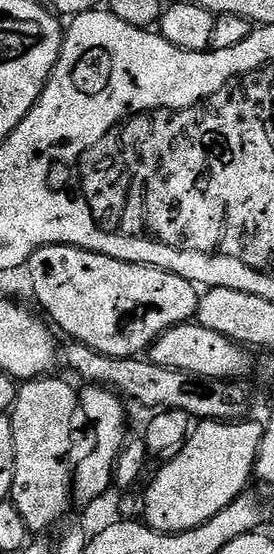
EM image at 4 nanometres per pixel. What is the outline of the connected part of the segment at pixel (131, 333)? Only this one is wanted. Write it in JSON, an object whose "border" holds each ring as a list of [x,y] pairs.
{"border":[[[44,245],[28,260],[33,284],[32,297],[48,312],[47,320],[73,342],[90,347],[107,357],[135,357],[151,349],[163,333],[175,325],[191,322],[200,302],[197,286],[182,275],[155,269],[149,265],[135,265],[73,245]]]}

